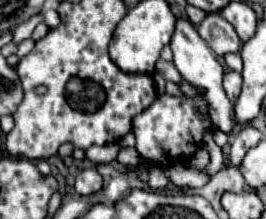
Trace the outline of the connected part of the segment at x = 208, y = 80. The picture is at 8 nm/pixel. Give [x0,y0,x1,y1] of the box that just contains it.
[170,19,232,135]

